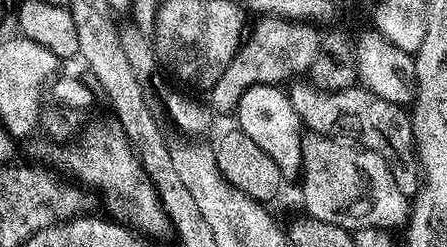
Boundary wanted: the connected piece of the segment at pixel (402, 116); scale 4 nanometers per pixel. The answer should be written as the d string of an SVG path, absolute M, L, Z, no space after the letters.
M299 79L295 83L296 85L289 89L289 96L297 115L308 130L315 133L346 135L358 141L364 149L372 149L374 153L381 155L381 159L385 159L393 175L393 183L401 187L408 199L414 198L421 184L420 162L412 118L407 109L402 109L402 104L385 99L366 87L320 88L307 79Z

